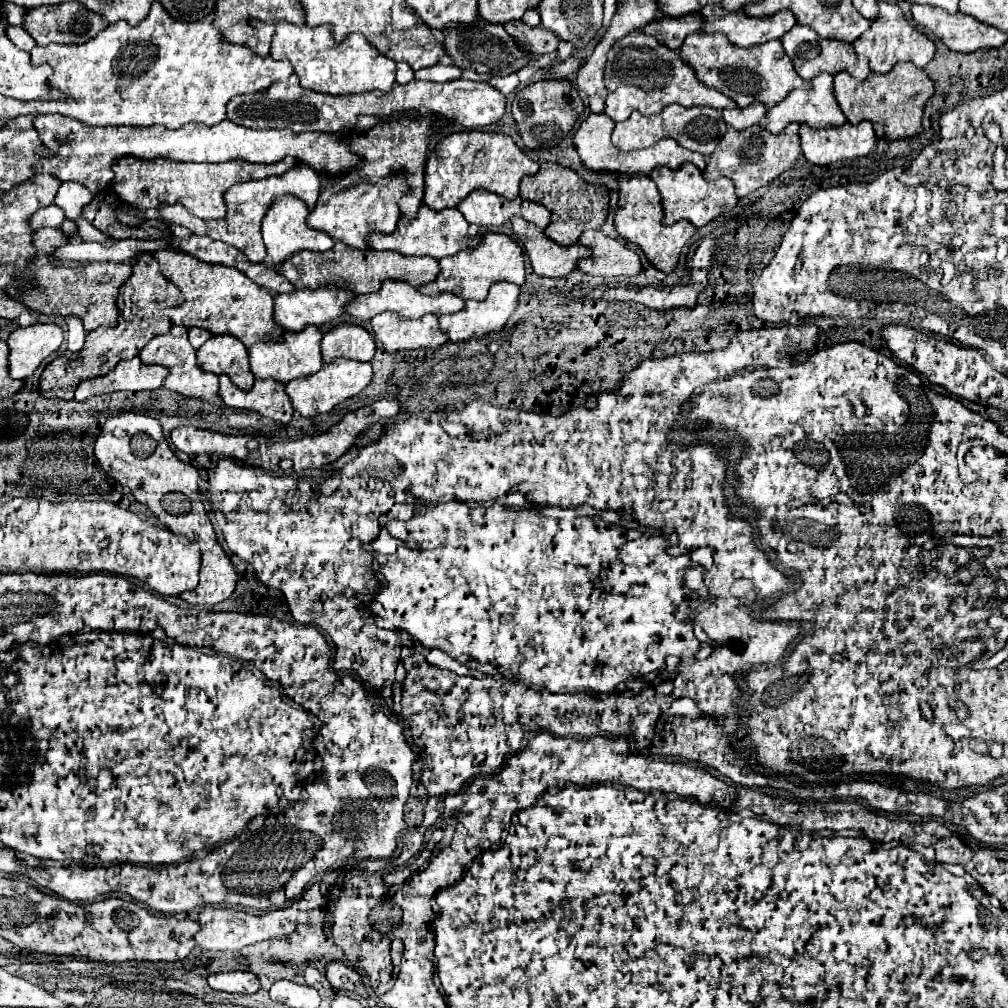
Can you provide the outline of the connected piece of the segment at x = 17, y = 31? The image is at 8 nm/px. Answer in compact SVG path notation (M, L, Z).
M8 26L6 34L10 36L10 40L12 40L20 50L30 52L30 50L36 46L36 42L32 40L32 36L30 36L22 26Z

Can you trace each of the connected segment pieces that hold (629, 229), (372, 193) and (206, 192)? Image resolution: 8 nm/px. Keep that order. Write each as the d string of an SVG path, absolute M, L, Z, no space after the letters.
M622 172L618 176L618 186L620 186L620 198L618 198L618 208L616 208L616 216L614 216L616 232L622 238L626 238L628 242L636 244L646 254L646 258L652 262L654 268L658 268L660 272L672 272L678 264L682 246L690 240L690 236L696 232L696 228L692 224L688 224L688 220L680 220L672 226L660 224L660 216L662 216L660 194L658 194L656 184L652 184L652 180L648 176L634 176L634 174L630 176L630 174Z
M402 170L394 172L392 176L386 176L386 182L380 182L380 184L372 184L372 182L368 184L368 180L362 180L358 184L352 184L350 188L334 190L334 182L336 182L336 174L334 174L334 180L332 176L328 176L322 182L318 202L308 212L308 218L306 218L310 228L324 230L334 240L340 240L352 248L368 248L364 242L364 236L372 230L388 234L396 228L396 222L400 218L398 202L400 198L410 194L410 186L406 184L406 176Z
M124 156L118 160L114 170L112 188L120 196L120 200L132 204L134 208L148 210L158 208L162 202L168 204L182 204L186 210L202 220L222 218L224 216L224 198L222 194L238 184L248 180L262 180L268 176L284 174L288 168L292 168L296 160L286 158L274 164L252 164L246 160L230 160L230 162L218 162L218 164L186 164L186 162L172 162L167 158L155 158L146 162L144 159L134 156Z

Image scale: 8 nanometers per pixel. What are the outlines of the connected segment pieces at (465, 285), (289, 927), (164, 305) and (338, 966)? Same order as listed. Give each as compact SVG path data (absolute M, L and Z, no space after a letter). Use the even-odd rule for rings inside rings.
M486 232L486 234L482 234L482 240L476 248L460 250L454 256L442 258L438 264L440 264L440 272L438 272L436 280L420 286L418 288L420 292L436 294L442 290L450 290L450 292L456 292L456 296L460 296L460 298L484 300L484 296L490 290L490 284L496 280L508 280L518 286L524 284L524 254L522 254L522 248L508 234Z
M315 883L308 887L305 891L305 895L294 904L292 904L288 908L283 909L274 909L271 911L266 911L261 916L252 916L252 914L246 914L246 912L242 912L242 910L232 910L232 908L204 908L202 912L200 912L200 930L198 930L198 934L194 936L196 938L196 944L200 946L200 948L204 948L204 950L240 950L240 948L244 948L244 946L248 946L248 944L254 944L254 942L260 942L264 940L269 940L272 938L280 938L291 934L299 923L306 923L308 921L308 912L310 910L316 909L321 906L326 900L334 900L331 901L330 905L335 905L336 898L330 898L330 889L327 893L323 894L320 889L318 889L318 883Z
M136 266L132 276L120 286L120 296L118 296L120 320L118 320L118 324L114 328L96 328L96 330L88 332L86 344L80 352L62 354L56 360L52 360L42 372L40 394L44 398L72 400L78 382L108 374L120 360L134 358L140 352L140 348L144 348L144 344L148 344L148 340L152 340L152 336L168 332L172 326L168 312L172 306L180 304L180 300L182 300L180 290L172 282L160 278L160 274L154 278L150 274L150 266Z
M340 960L328 962L326 978L334 988L342 988L342 990L356 990L358 986L362 986L362 976L356 970L342 964Z

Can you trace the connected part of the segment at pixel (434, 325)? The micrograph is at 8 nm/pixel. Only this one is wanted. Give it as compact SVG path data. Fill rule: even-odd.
M382 312L380 316L374 316L370 324L388 352L438 348L448 340L444 330L438 326L436 314L426 314L418 320L404 320L396 316L396 312Z

